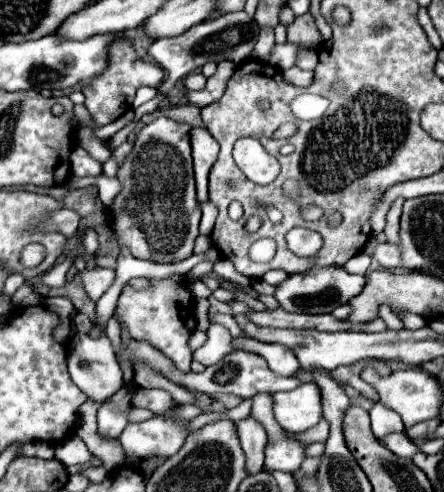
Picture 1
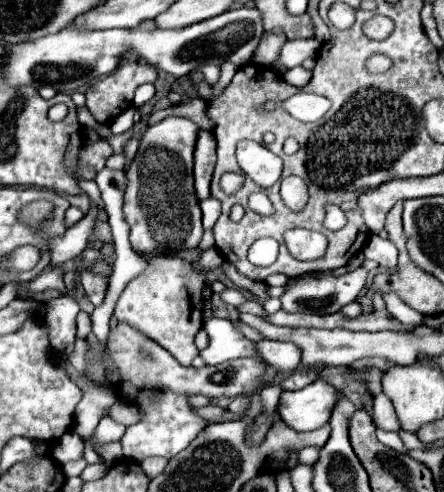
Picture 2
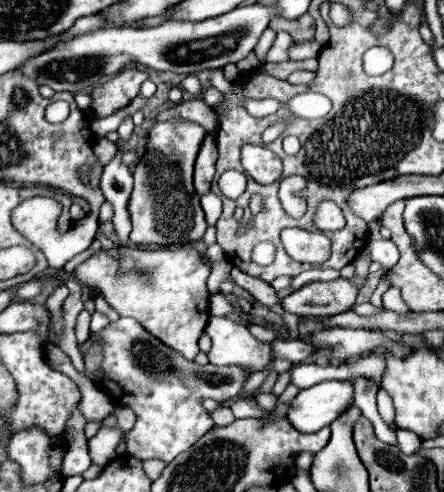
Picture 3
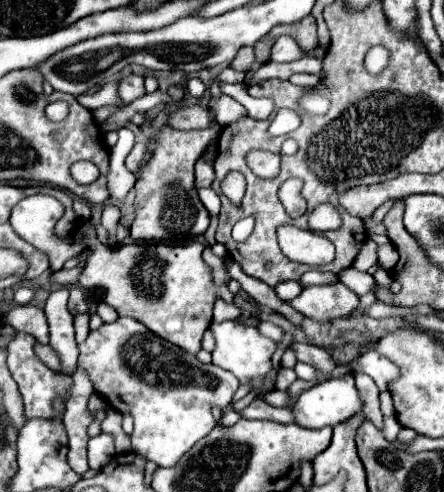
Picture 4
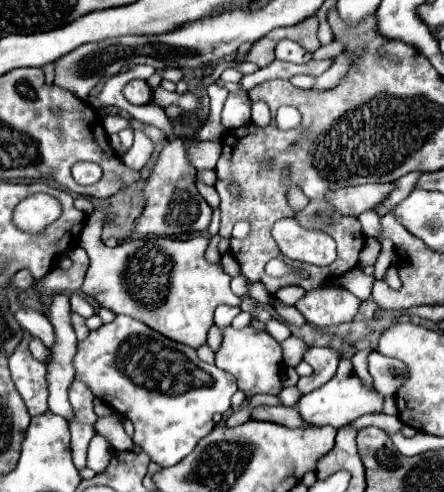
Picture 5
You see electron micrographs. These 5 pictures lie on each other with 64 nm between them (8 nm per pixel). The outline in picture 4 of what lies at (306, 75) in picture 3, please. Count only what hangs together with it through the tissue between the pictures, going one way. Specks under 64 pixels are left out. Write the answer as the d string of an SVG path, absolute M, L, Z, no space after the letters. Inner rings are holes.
M294 74L290 78L290 82L296 84L296 86L302 86L302 88L310 90L310 88L314 88L320 82L320 76L314 76L314 74Z

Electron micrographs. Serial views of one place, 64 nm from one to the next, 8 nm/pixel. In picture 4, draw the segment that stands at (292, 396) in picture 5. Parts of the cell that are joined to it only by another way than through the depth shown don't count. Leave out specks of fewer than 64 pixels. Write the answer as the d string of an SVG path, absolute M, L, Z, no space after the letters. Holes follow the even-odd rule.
M272 390L272 392L264 394L264 400L270 406L286 406L288 400L290 400L290 394L288 392L280 392L280 390Z

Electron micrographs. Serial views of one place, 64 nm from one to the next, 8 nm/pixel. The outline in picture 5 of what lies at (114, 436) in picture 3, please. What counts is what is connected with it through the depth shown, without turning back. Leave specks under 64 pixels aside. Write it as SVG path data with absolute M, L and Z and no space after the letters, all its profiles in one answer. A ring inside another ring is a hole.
M96 434L88 448L88 468L92 468L96 474L104 472L104 468L108 468L110 456L112 456L112 446L108 444L108 440Z

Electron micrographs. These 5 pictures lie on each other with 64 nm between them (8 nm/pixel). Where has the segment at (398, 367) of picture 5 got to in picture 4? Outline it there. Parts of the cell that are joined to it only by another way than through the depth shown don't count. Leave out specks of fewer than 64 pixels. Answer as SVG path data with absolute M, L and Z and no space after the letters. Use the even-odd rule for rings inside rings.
M368 350L366 354L360 354L354 362L350 362L348 366L338 366L327 379L341 378L352 372L364 372L368 376L374 378L376 386L380 388L380 392L388 390L388 386L392 384L392 380L396 380L400 376L400 368L396 368L396 364L392 364L388 358L380 356L376 350Z

